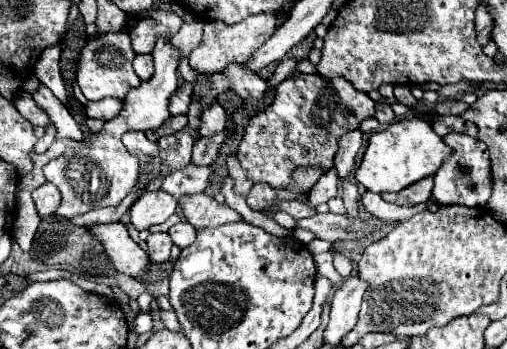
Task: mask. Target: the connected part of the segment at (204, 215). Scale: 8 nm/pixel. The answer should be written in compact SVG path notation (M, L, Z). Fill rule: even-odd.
M206 193L184 195L178 205L180 205L186 221L194 229L218 227L218 225L234 223L234 221L242 219L234 209L230 209L224 203L218 203L212 195L206 195Z

